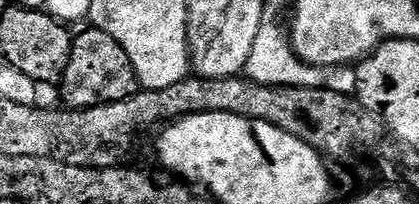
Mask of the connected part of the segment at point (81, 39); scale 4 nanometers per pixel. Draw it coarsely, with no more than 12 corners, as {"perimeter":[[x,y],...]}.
{"perimeter":[[101,28],[74,36],[61,88],[68,108],[140,90],[125,49]]}

